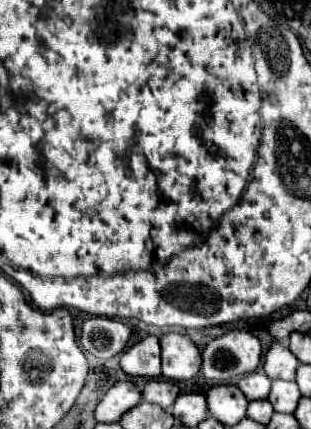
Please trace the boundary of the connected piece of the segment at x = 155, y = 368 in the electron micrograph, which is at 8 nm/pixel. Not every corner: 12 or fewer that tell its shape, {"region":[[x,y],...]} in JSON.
{"region":[[147,336],[121,356],[131,376],[161,376],[161,346]]}

